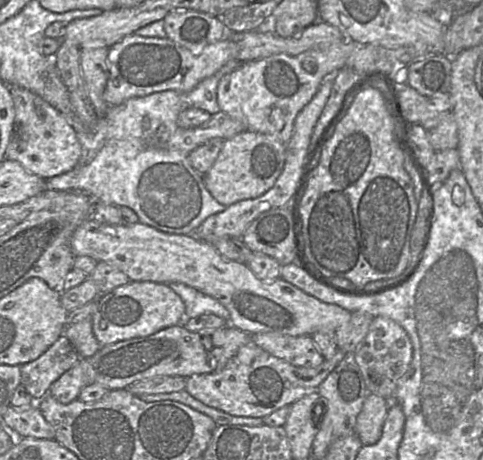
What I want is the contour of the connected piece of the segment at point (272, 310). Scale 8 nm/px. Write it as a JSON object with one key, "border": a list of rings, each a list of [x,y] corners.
{"border":[[[84,220],[71,237],[75,256],[89,256],[107,262],[125,273],[130,281],[183,283],[218,300],[230,313],[230,325],[250,335],[260,332],[288,336],[311,336],[318,331],[334,331],[347,323],[351,312],[320,301],[282,278],[261,280],[246,263],[221,255],[216,248],[193,234],[169,234],[137,222],[108,225]]]}

